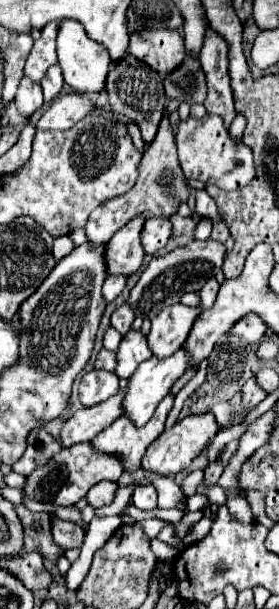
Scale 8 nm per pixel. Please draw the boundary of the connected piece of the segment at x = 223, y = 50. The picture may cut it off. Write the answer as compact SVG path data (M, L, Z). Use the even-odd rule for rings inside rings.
M209 27L199 59L207 75L207 99L203 105L209 115L223 117L225 127L229 127L237 113L233 109L233 93L227 75L227 43Z

